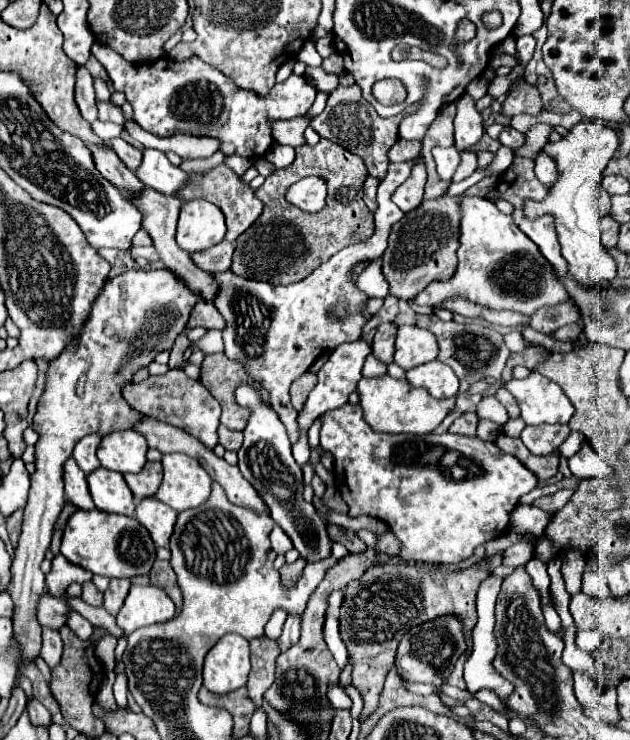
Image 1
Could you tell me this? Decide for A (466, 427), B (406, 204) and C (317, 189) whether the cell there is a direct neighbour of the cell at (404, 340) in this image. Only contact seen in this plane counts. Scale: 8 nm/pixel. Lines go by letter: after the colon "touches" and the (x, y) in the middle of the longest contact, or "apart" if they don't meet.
A: apart
B: apart
C: apart

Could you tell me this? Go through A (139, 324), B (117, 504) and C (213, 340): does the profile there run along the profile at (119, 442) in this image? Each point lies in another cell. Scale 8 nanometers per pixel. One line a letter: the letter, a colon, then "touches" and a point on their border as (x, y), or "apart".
A: touches (117, 430)
B: touches (112, 469)
C: apart

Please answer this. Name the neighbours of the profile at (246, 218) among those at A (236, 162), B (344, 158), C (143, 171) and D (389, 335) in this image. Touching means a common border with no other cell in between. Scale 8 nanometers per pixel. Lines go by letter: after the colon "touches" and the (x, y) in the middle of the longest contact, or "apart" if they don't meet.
A: touches (232, 169)
B: touches (256, 218)
C: touches (182, 184)
D: apart

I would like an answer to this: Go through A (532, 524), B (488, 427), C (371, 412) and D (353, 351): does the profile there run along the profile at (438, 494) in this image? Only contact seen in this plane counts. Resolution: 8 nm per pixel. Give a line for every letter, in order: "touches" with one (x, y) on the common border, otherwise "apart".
A: touches (511, 516)
B: touches (484, 439)
C: touches (388, 432)
D: touches (332, 409)

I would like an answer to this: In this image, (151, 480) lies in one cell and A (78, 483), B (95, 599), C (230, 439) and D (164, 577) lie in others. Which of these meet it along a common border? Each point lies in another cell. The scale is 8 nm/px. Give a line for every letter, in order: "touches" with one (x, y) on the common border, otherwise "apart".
A: apart
B: apart
C: apart
D: apart

